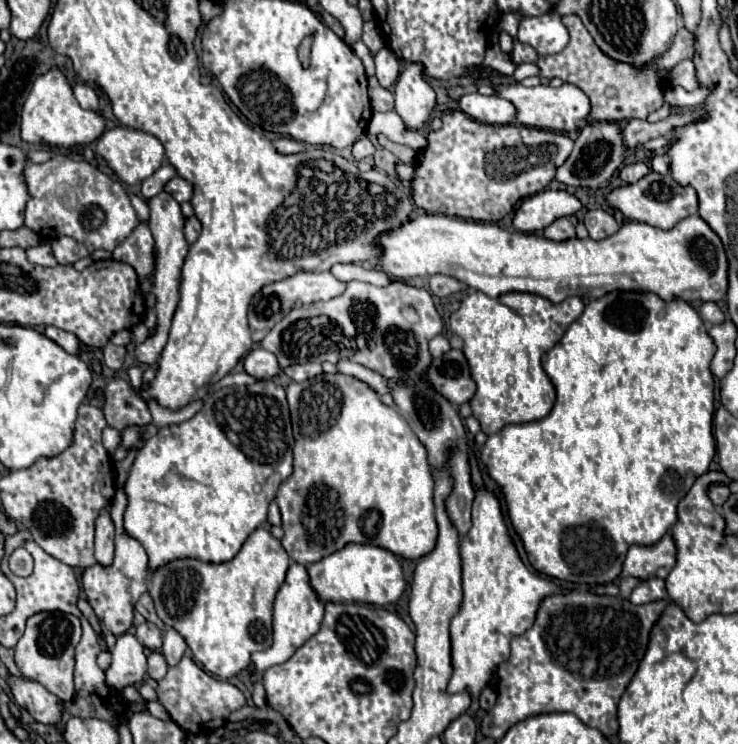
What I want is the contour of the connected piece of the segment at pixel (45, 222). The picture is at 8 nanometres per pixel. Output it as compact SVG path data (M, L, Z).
M56 155L46 163L26 165L22 175L30 195L24 225L44 239L68 235L80 241L90 253L96 249L114 251L114 247L138 225L136 211L132 209L122 183L92 167L88 161L72 161L66 155Z

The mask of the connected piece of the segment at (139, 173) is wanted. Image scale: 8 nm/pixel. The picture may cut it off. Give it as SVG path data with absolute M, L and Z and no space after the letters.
M114 127L104 131L102 137L96 141L96 155L102 157L124 183L136 185L142 183L146 177L150 177L156 169L160 169L164 161L164 147L150 133L128 129L128 127Z

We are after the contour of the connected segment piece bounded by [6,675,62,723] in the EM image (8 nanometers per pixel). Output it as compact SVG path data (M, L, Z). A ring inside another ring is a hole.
M8 675L8 687L16 705L26 709L40 723L58 723L62 715L62 701L48 693L40 683L28 681L24 677Z

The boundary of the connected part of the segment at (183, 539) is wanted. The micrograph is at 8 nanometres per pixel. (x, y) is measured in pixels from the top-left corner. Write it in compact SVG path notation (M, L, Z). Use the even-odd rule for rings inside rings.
M258 381L248 387L220 387L204 399L202 409L192 419L182 421L180 425L168 425L168 427L158 429L158 433L150 437L146 445L138 451L132 463L132 469L128 473L126 485L124 485L126 495L128 495L128 507L124 513L124 529L130 537L138 539L144 545L148 553L150 569L158 569L160 565L172 559L182 559L182 557L196 557L196 559L212 561L212 563L230 561L240 551L246 537L266 521L266 511L268 511L270 501L276 497L278 487L292 475L292 445L294 445L294 437L292 437L292 427L290 427L288 401L286 401L284 387L278 385L276 381Z

